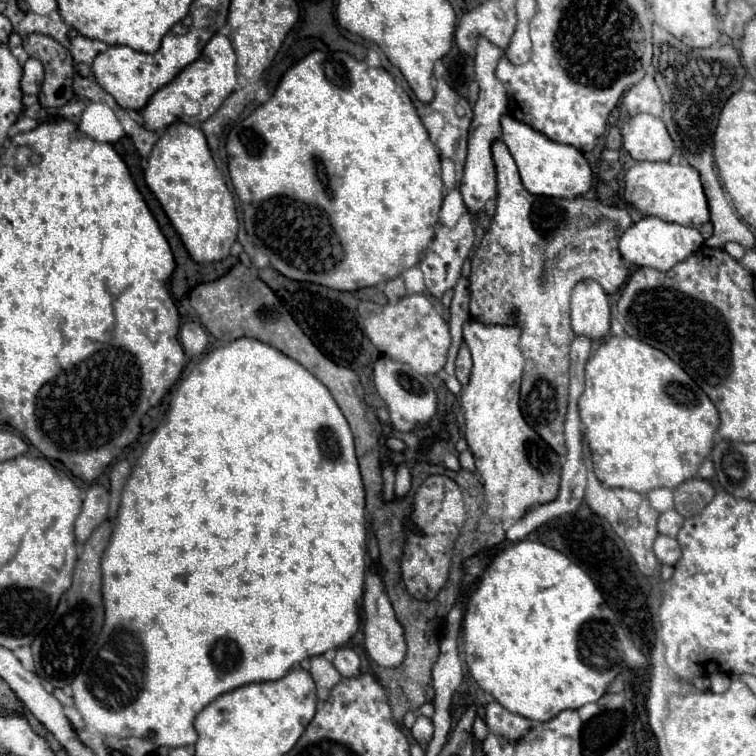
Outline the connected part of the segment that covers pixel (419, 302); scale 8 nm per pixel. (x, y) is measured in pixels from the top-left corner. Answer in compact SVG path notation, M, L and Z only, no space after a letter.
M408 295L396 305L386 305L382 311L368 313L364 317L364 333L382 355L410 365L420 375L436 375L446 365L450 349L448 323L424 295Z

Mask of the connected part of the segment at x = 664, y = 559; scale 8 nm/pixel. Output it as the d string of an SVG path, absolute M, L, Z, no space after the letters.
M658 535L656 543L654 543L654 553L656 553L660 563L676 565L676 561L680 559L680 545L678 545L678 541L674 537Z

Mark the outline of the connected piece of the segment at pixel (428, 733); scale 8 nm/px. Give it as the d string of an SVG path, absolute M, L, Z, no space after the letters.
M418 715L414 727L412 727L412 737L418 745L428 745L430 739L432 739L432 733L434 733L434 725L428 717L424 715Z

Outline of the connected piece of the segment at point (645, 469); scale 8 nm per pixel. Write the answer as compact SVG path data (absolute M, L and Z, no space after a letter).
M630 335L606 337L592 353L586 365L586 389L578 401L578 407L584 457L590 459L592 473L596 473L594 475L602 481L602 485L606 485L606 489L614 489L620 503L630 511L636 511L644 499L658 513L674 509L672 489L688 479L702 478L698 471L714 447L714 433L720 423L718 411L710 397L678 363L674 363L660 349L654 349Z

